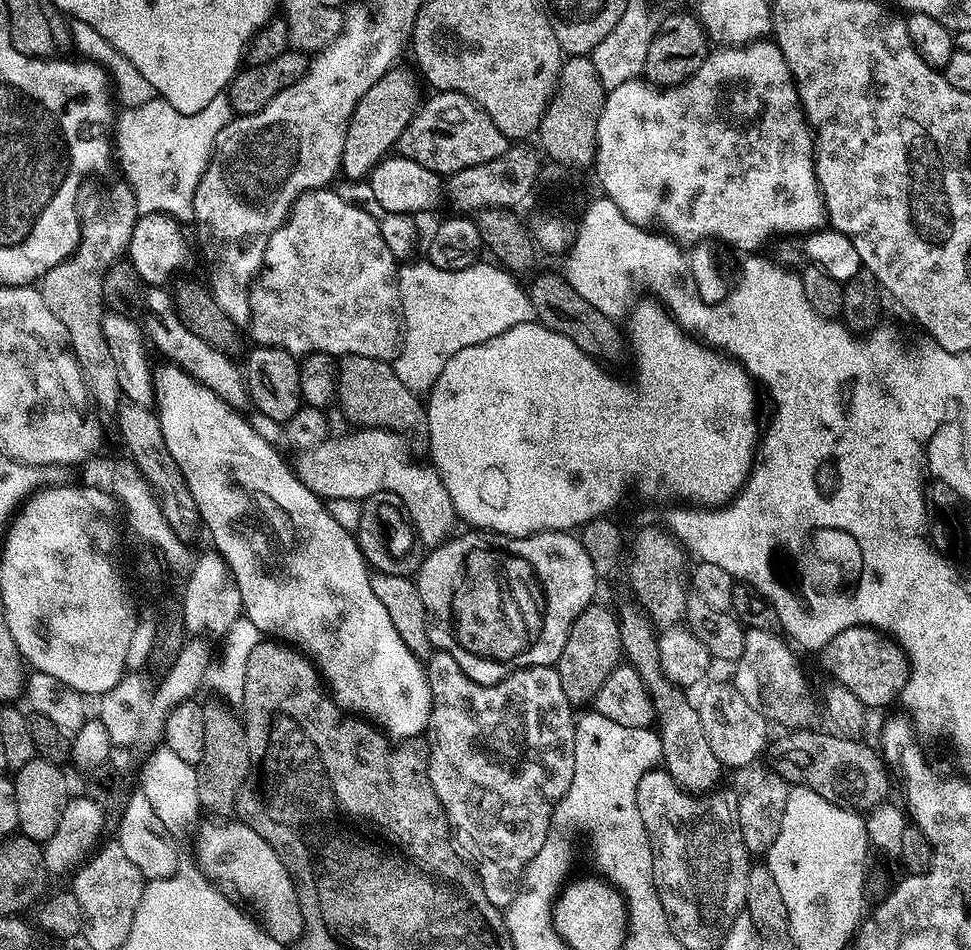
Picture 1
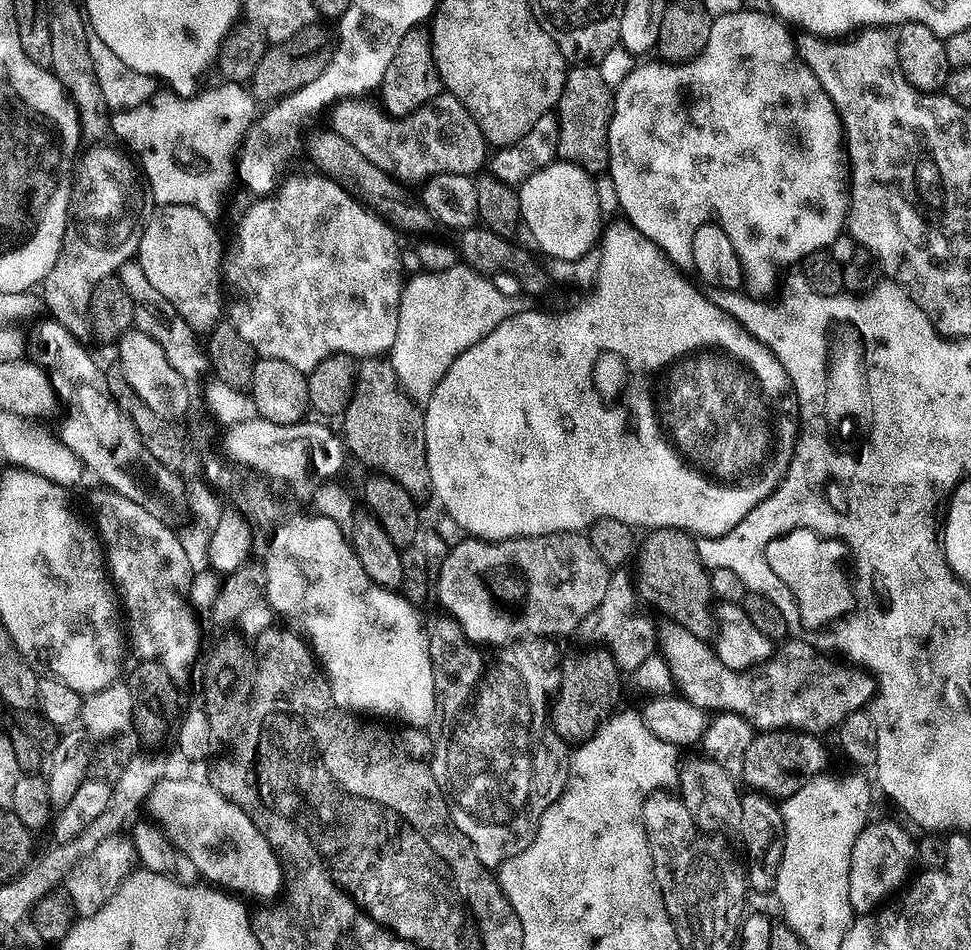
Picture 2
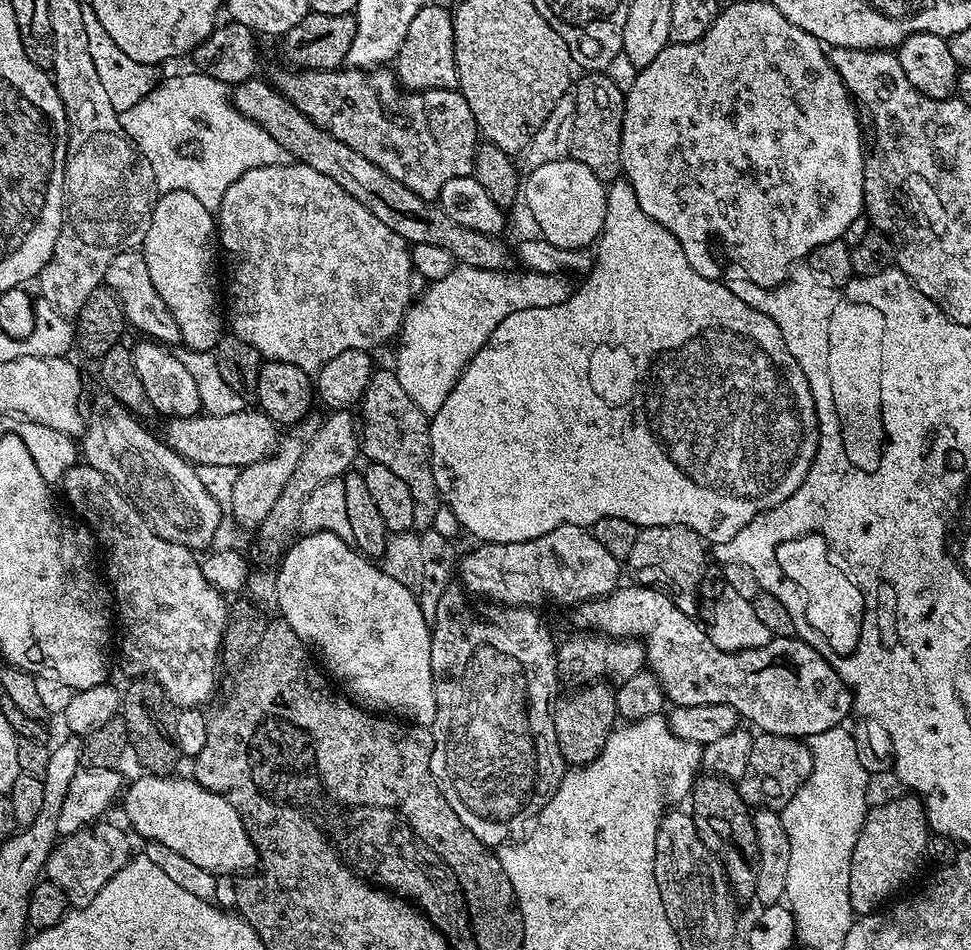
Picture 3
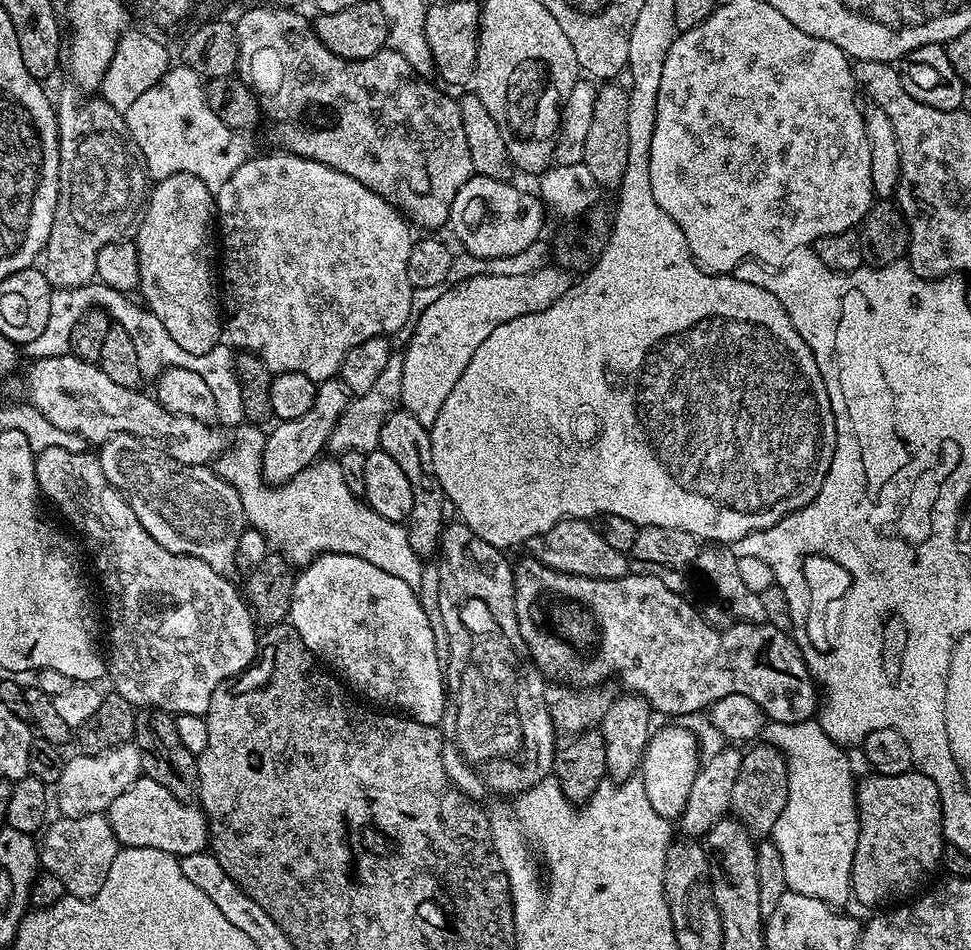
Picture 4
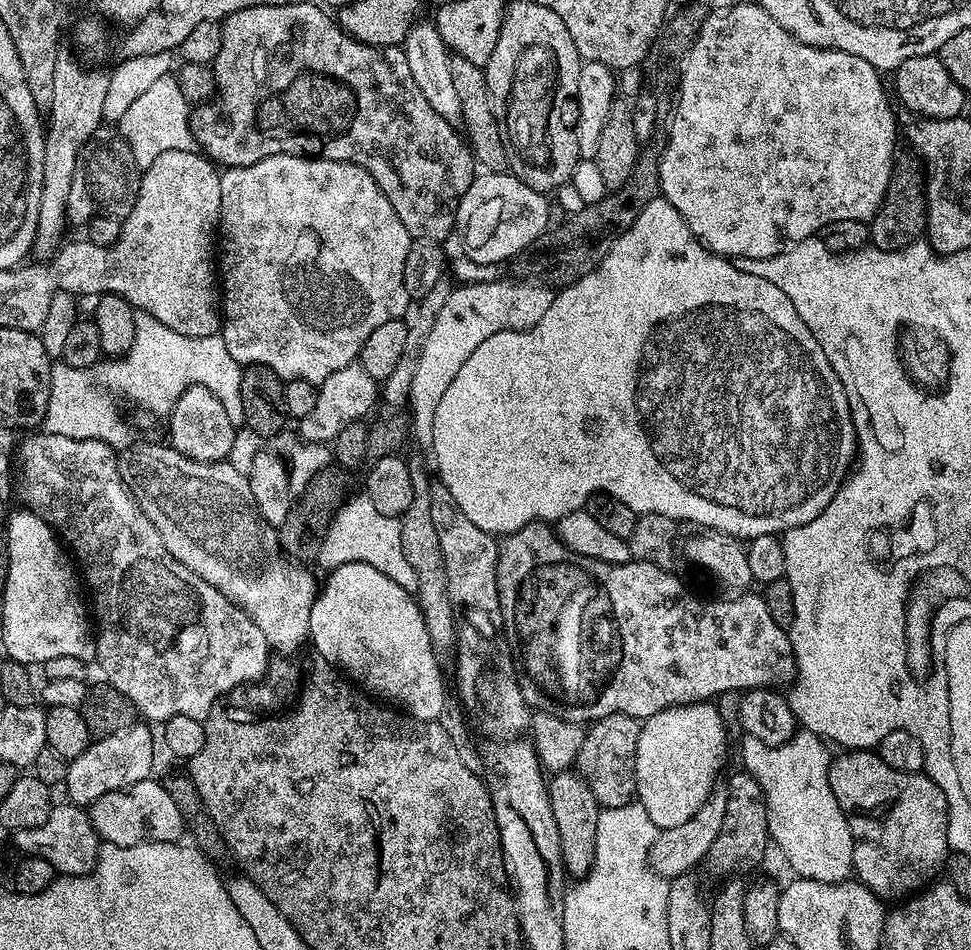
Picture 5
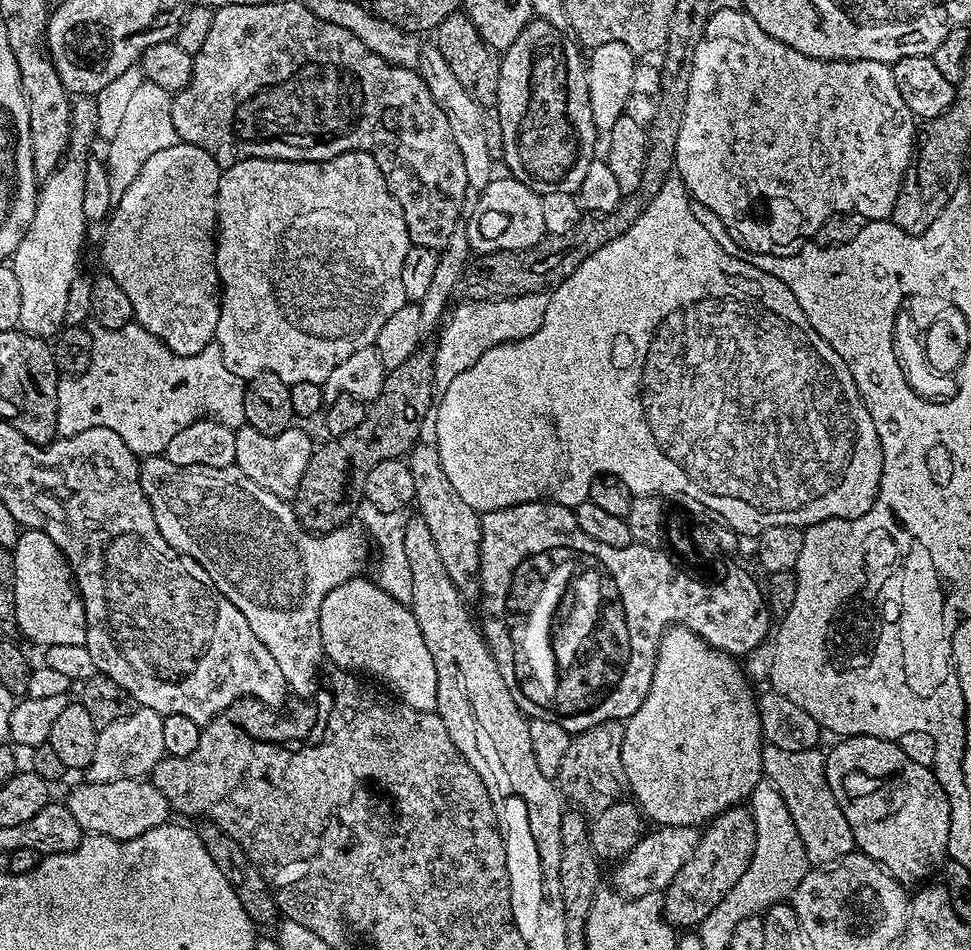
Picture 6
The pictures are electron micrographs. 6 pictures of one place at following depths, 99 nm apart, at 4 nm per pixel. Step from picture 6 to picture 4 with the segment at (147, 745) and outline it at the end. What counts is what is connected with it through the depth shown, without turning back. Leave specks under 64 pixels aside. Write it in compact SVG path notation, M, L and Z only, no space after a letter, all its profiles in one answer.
M135 743L119 744L102 754L75 754L64 761L64 769L54 785L54 808L66 818L86 818L90 814L107 813L110 802L118 794L126 794L134 781L140 779L140 751Z

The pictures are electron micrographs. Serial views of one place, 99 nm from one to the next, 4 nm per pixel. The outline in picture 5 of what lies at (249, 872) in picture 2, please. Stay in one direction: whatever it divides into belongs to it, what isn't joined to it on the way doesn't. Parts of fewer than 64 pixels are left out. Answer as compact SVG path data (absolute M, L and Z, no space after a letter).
M156 778L134 782L134 786L123 788L120 792L102 794L102 798L98 798L90 805L87 813L103 843L123 848L147 840L176 842L186 832L182 814L178 806L174 806L174 798L166 794L163 783L159 779L156 781Z

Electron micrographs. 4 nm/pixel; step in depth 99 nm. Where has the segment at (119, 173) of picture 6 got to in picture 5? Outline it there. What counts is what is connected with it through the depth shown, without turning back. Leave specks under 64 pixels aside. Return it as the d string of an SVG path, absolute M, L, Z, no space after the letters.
M169 74L158 78L144 93L122 114L118 121L118 131L130 146L134 154L137 169L148 168L158 158L158 154L166 154L166 150L193 151L197 147L196 138L192 134L190 105L180 89L179 79Z

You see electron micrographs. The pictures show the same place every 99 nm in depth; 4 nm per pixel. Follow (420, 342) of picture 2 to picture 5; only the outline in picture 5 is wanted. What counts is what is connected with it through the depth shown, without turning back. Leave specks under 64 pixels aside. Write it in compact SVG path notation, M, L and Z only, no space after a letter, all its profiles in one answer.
M501 278L485 284L463 284L453 287L450 298L443 303L438 318L427 335L426 344L419 355L418 368L410 386L407 407L410 411L410 436L414 441L431 449L434 442L434 410L438 410L438 398L446 394L446 386L454 382L454 374L490 338L499 332L527 332L550 310L556 292L547 283L533 282L528 278L508 280Z

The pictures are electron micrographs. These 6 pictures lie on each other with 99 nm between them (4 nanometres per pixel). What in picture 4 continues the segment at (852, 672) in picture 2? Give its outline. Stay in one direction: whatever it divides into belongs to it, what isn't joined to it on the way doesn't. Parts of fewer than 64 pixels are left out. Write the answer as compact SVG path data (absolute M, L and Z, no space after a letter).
M529 558L519 565L515 565L515 589L516 589L516 612L518 618L518 629L528 647L536 667L544 673L549 681L561 680L561 685L573 688L594 688L603 685L603 680L611 676L617 676L625 684L629 693L641 696L657 713L664 716L688 716L691 712L700 712L711 709L718 698L726 698L726 694L746 694L765 714L769 721L777 724L793 724L803 720L813 719L818 712L818 685L813 680L810 670L804 661L804 655L796 645L795 639L789 633L778 630L773 624L767 622L736 622L721 634L718 629L711 628L702 617L696 613L696 608L679 592L675 592L670 586L666 586L658 577L647 575L629 574L622 578L603 580L602 578L586 578L585 576L572 576L569 572L560 572L557 568L550 568L542 561Z

